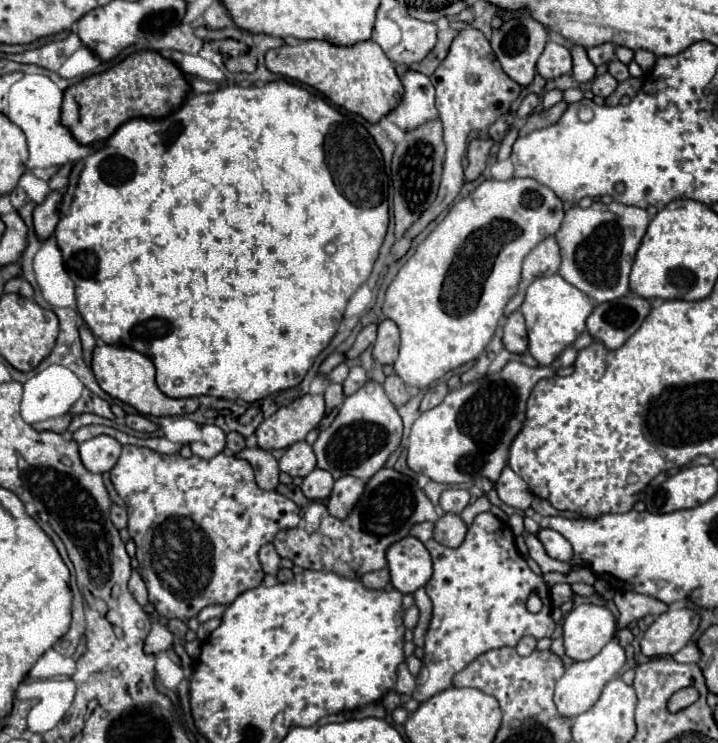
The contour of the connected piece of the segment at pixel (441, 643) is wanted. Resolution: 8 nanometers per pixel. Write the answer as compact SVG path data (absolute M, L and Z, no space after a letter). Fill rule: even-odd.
M483 512L475 518L461 546L449 548L435 540L429 540L425 546L433 558L433 576L425 584L433 602L433 618L423 646L423 668L417 674L417 688L413 692L417 702L425 702L437 692L447 690L453 676L479 654L503 646L513 648L519 638L527 634L539 640L551 636L555 630L549 586L543 576L531 572L517 552L509 524L501 522L491 512ZM533 592L543 602L543 608L537 614L531 614L525 604Z

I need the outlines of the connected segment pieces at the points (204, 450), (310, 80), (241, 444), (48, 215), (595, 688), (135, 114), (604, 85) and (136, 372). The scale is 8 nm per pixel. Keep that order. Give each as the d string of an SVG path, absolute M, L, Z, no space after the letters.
M205 424L205 426L201 426L201 434L203 434L203 438L199 442L191 444L191 450L195 456L209 460L225 450L225 432L219 426Z
M307 40L295 46L283 44L279 48L267 50L265 66L275 74L283 74L313 86L333 104L361 114L369 122L379 122L387 112L391 112L391 108L395 108L395 104L399 104L403 96L403 84L395 74L393 62L373 40L365 40L349 48L331 46L323 40Z
M229 432L227 434L227 450L233 452L233 454L237 454L243 448L245 448L245 438L239 432Z
M53 190L43 204L39 204L33 212L33 220L35 220L35 230L39 234L39 238L47 238L51 236L51 232L55 230L57 222L59 222L59 204L63 200L63 190Z
M613 636L611 642L597 656L583 660L583 662L573 662L555 686L555 706L559 708L559 712L573 718L573 716L589 710L599 700L603 686L621 672L623 664L625 664L625 648L619 646L617 636Z
M153 50L137 52L127 56L117 66L69 86L63 96L61 124L71 130L79 144L89 146L97 140L109 138L123 122L131 118L163 118L171 114L179 108L187 92L189 84L173 62Z
M601 74L593 80L593 94L595 96L601 96L601 98L607 98L613 90L617 88L617 80L611 76L611 74Z
M99 344L93 350L91 368L93 368L93 374L95 374L97 382L99 382L99 386L111 398L117 398L117 400L133 406L135 410L139 410L145 416L185 416L185 414L191 414L191 412L195 412L199 408L197 398L175 400L175 398L165 396L155 384L155 366L153 366L153 362L147 356L135 352L133 348Z

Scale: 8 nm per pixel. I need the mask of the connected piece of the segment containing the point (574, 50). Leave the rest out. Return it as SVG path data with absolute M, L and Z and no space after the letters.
M573 44L571 48L571 56L573 56L573 78L577 82L589 82L595 78L595 66L587 56L587 50L583 46Z

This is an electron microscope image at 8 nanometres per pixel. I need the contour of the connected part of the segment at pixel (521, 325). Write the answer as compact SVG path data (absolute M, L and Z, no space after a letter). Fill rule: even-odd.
M513 312L509 318L507 318L507 324L505 324L505 334L503 334L503 346L515 354L515 356L521 356L523 352L527 352L527 328L525 328L525 320L523 320L523 314L521 312Z

